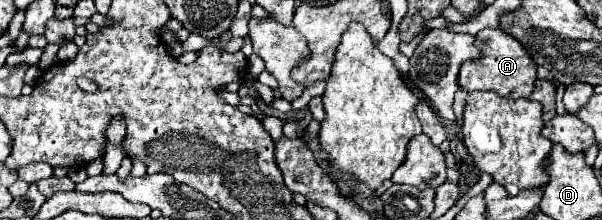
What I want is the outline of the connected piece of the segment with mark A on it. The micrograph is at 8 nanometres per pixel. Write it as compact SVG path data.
M486 28L486 30L478 32L476 46L482 48L482 58L476 62L466 62L462 66L462 70L460 70L460 88L462 90L466 90L466 92L492 90L492 92L498 92L504 96L514 96L514 98L532 94L534 82L536 82L536 62L528 56L524 46L520 46L520 42L516 42L516 38L512 38L510 34L506 34L500 28L496 28L496 30Z

